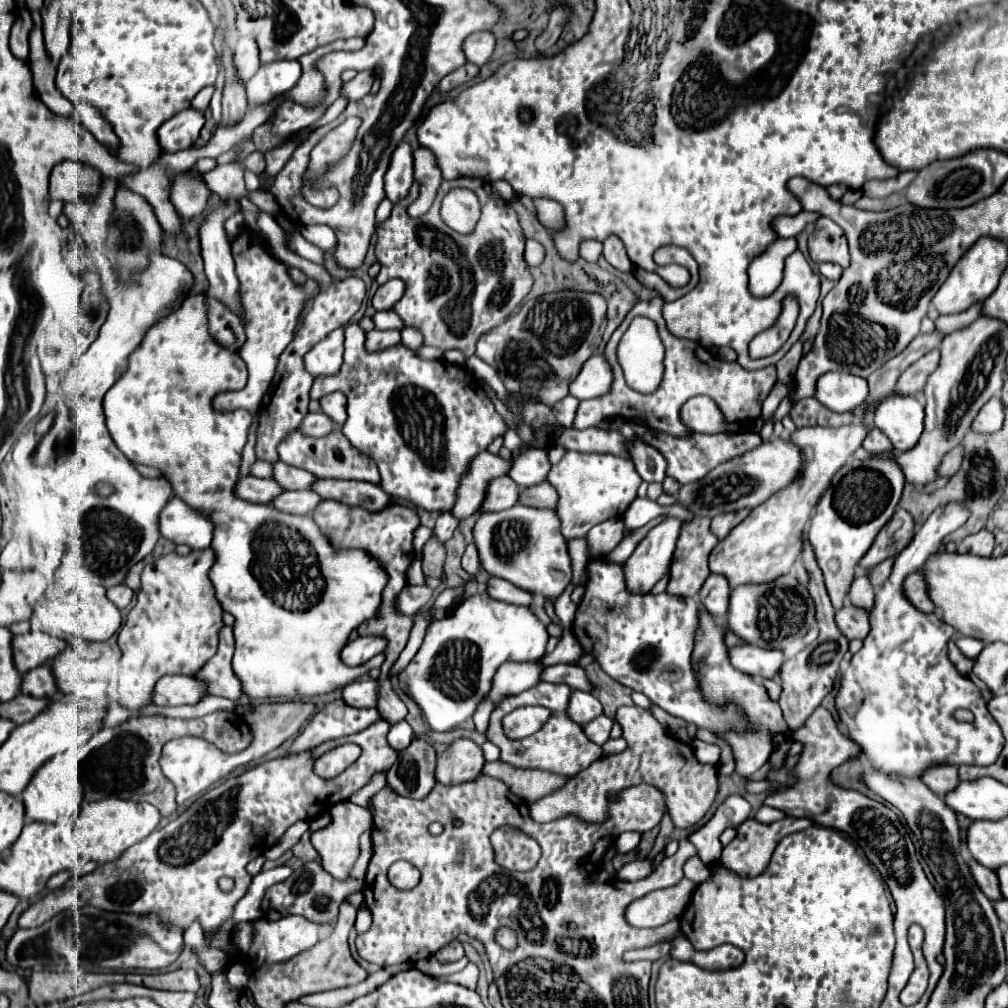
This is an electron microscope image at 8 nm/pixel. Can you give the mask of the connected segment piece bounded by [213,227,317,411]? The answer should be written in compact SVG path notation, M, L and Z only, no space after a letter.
M243 227L237 241L231 245L233 261L235 261L235 275L239 279L239 301L243 309L243 327L247 333L247 343L239 353L249 369L249 383L239 393L219 393L213 399L213 407L217 411L233 411L233 409L247 409L259 407L263 395L267 393L269 385L273 383L273 375L279 363L279 355L293 339L293 329L299 321L299 315L307 309L311 297L317 293L317 283L307 281L305 285L295 285L285 269L285 265L277 263L265 243L253 235L251 229Z

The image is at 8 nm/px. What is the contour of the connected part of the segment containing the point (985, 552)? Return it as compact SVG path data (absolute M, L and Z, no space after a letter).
M981 529L979 533L967 535L965 539L959 541L957 551L959 553L973 553L973 555L981 555L981 557L989 557L991 551L995 547L995 537L991 531Z

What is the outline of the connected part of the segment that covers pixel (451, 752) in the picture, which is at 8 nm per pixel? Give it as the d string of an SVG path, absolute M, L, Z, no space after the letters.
M455 739L439 757L435 767L435 779L443 785L463 783L475 779L481 773L485 759L481 747L471 739Z

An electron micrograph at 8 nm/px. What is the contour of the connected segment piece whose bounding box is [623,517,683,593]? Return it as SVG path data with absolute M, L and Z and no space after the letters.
M667 517L637 545L633 555L623 565L629 591L651 591L653 585L665 575L681 533L681 525L681 519Z

